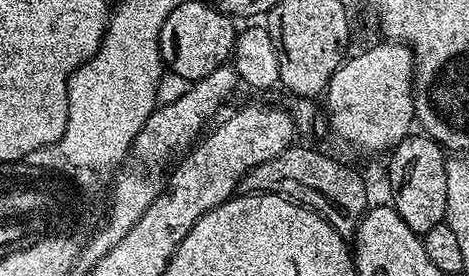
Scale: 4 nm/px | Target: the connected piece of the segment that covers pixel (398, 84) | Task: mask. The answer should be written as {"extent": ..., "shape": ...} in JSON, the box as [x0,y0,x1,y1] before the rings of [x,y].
{"extent":[323,40,414,153],"shape":[[[382,40],[382,45],[373,45],[362,53],[350,56],[341,62],[323,94],[325,109],[329,112],[329,129],[345,145],[361,153],[381,153],[392,150],[414,128],[413,116],[413,52],[400,41]]]}

